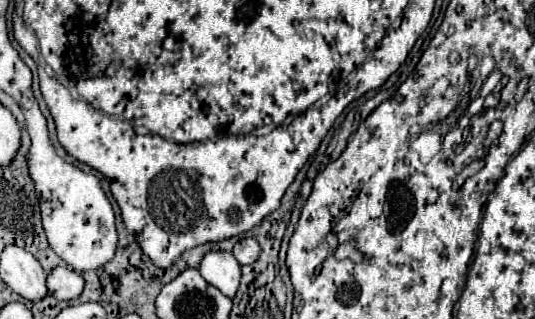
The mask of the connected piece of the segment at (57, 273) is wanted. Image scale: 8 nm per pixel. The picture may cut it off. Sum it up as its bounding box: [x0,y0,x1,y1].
[47,267,85,301]

